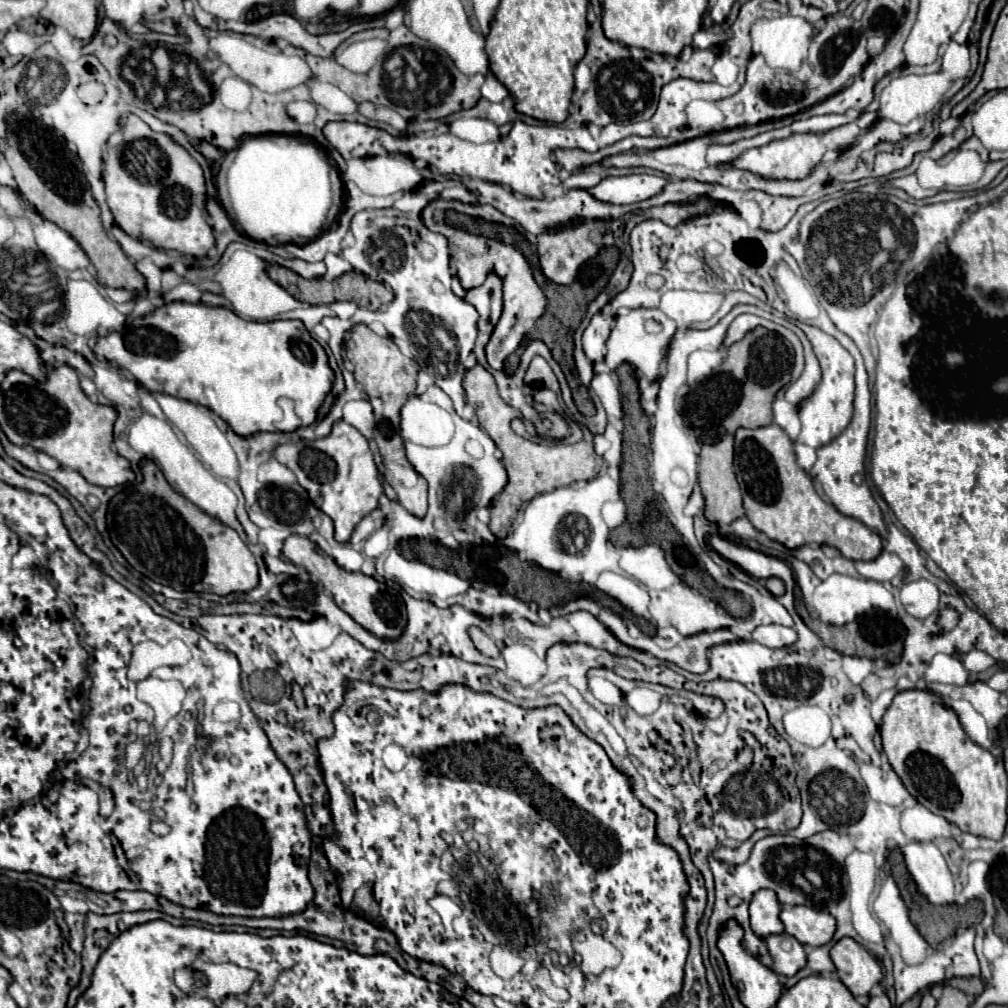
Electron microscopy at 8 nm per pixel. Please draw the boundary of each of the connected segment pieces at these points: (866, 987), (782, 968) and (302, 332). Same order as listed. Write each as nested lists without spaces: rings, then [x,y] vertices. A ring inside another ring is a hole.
[[[854,938],[838,940],[830,956],[840,980],[854,996],[868,994],[884,976],[880,964]]]
[[[776,934],[766,938],[770,956],[774,958],[774,972],[784,976],[794,976],[806,966],[804,946],[790,934]]]
[[[170,302],[156,308],[148,316],[132,318],[124,330],[98,338],[94,354],[130,370],[130,374],[134,374],[134,378],[150,392],[166,392],[210,408],[240,436],[248,436],[260,430],[276,432],[276,400],[282,396],[294,400],[302,426],[310,426],[316,420],[316,410],[320,408],[324,396],[330,392],[334,380],[324,348],[310,336],[300,320],[250,322],[236,316],[228,308],[212,308],[190,302]]]

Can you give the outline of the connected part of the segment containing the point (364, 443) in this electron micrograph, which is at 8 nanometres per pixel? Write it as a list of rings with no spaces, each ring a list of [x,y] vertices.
[[[338,420],[328,436],[316,440],[298,438],[296,442],[280,444],[272,450],[272,456],[294,472],[298,484],[308,492],[314,506],[332,518],[334,538],[338,542],[348,542],[354,526],[378,506],[382,484],[368,440],[344,420]]]

